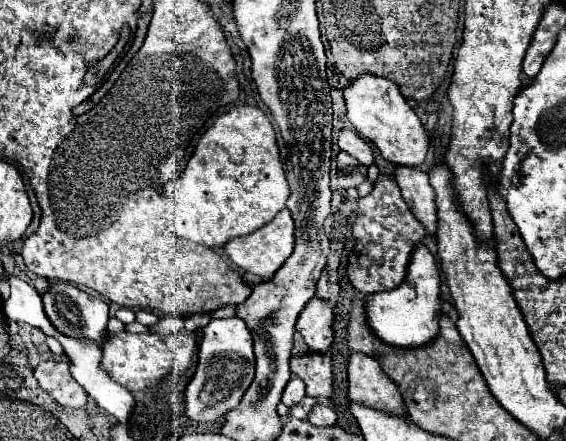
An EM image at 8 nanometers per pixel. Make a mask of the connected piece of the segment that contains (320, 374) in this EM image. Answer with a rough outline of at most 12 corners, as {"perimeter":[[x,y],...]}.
{"perimeter":[[308,352],[290,360],[306,394],[332,398],[328,354]]}

